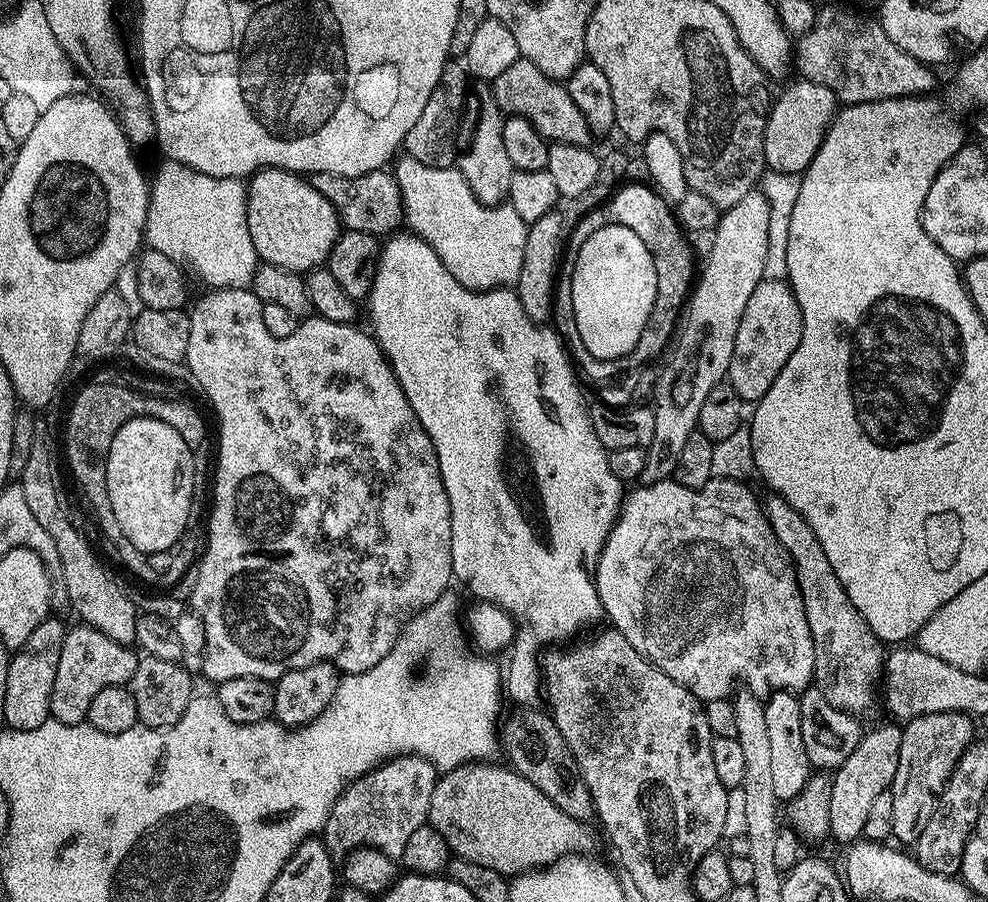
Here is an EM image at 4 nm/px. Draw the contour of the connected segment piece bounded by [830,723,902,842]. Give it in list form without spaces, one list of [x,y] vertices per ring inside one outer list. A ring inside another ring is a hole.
[[[895,723],[892,724],[884,724],[873,732],[865,731],[854,754],[850,754],[850,758],[835,769],[832,779],[834,795],[830,798],[830,836],[833,841],[855,842],[861,839],[870,806],[874,806],[874,798],[889,791],[890,781],[898,770],[898,754],[902,746],[902,731]]]

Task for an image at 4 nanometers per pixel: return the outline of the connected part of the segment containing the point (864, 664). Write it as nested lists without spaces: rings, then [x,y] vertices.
[[[772,494],[769,497],[768,501],[763,501],[762,507],[796,571],[806,622],[810,622],[810,634],[814,638],[815,683],[834,706],[844,712],[861,714],[872,704],[872,680],[881,679],[885,645],[870,630],[862,614],[858,614],[854,602],[850,602],[842,582],[838,582],[838,574],[834,574],[834,566],[830,566],[830,558],[826,558],[826,550],[822,550],[822,542],[818,542],[806,518],[781,496]]]

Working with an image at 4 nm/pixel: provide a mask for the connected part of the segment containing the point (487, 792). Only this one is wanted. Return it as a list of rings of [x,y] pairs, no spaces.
[[[473,762],[463,764],[457,768],[443,773],[437,779],[434,786],[434,794],[430,798],[430,810],[428,811],[428,823],[432,825],[434,830],[438,830],[438,834],[442,834],[442,838],[446,838],[446,842],[450,846],[455,857],[466,862],[478,862],[478,866],[490,866],[490,870],[498,870],[504,876],[509,878],[519,877],[521,874],[533,870],[544,870],[549,865],[555,864],[564,856],[573,854],[588,854],[592,848],[592,832],[588,829],[589,825],[583,820],[575,820],[558,808],[554,802],[550,802],[550,798],[546,798],[546,794],[542,794],[542,790],[538,790],[538,786],[534,786],[530,782],[526,782],[526,778],[522,778],[517,772],[513,772],[511,767],[505,766],[503,763],[497,762]]]

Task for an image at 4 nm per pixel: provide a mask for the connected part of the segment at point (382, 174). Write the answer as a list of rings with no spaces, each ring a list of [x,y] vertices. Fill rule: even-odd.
[[[391,171],[367,172],[364,176],[343,176],[313,172],[310,182],[330,206],[334,206],[336,217],[350,232],[371,232],[373,234],[392,234],[401,227],[405,219],[404,198],[395,175]],[[401,220],[401,224],[400,224]],[[400,224],[400,225],[399,225]]]

